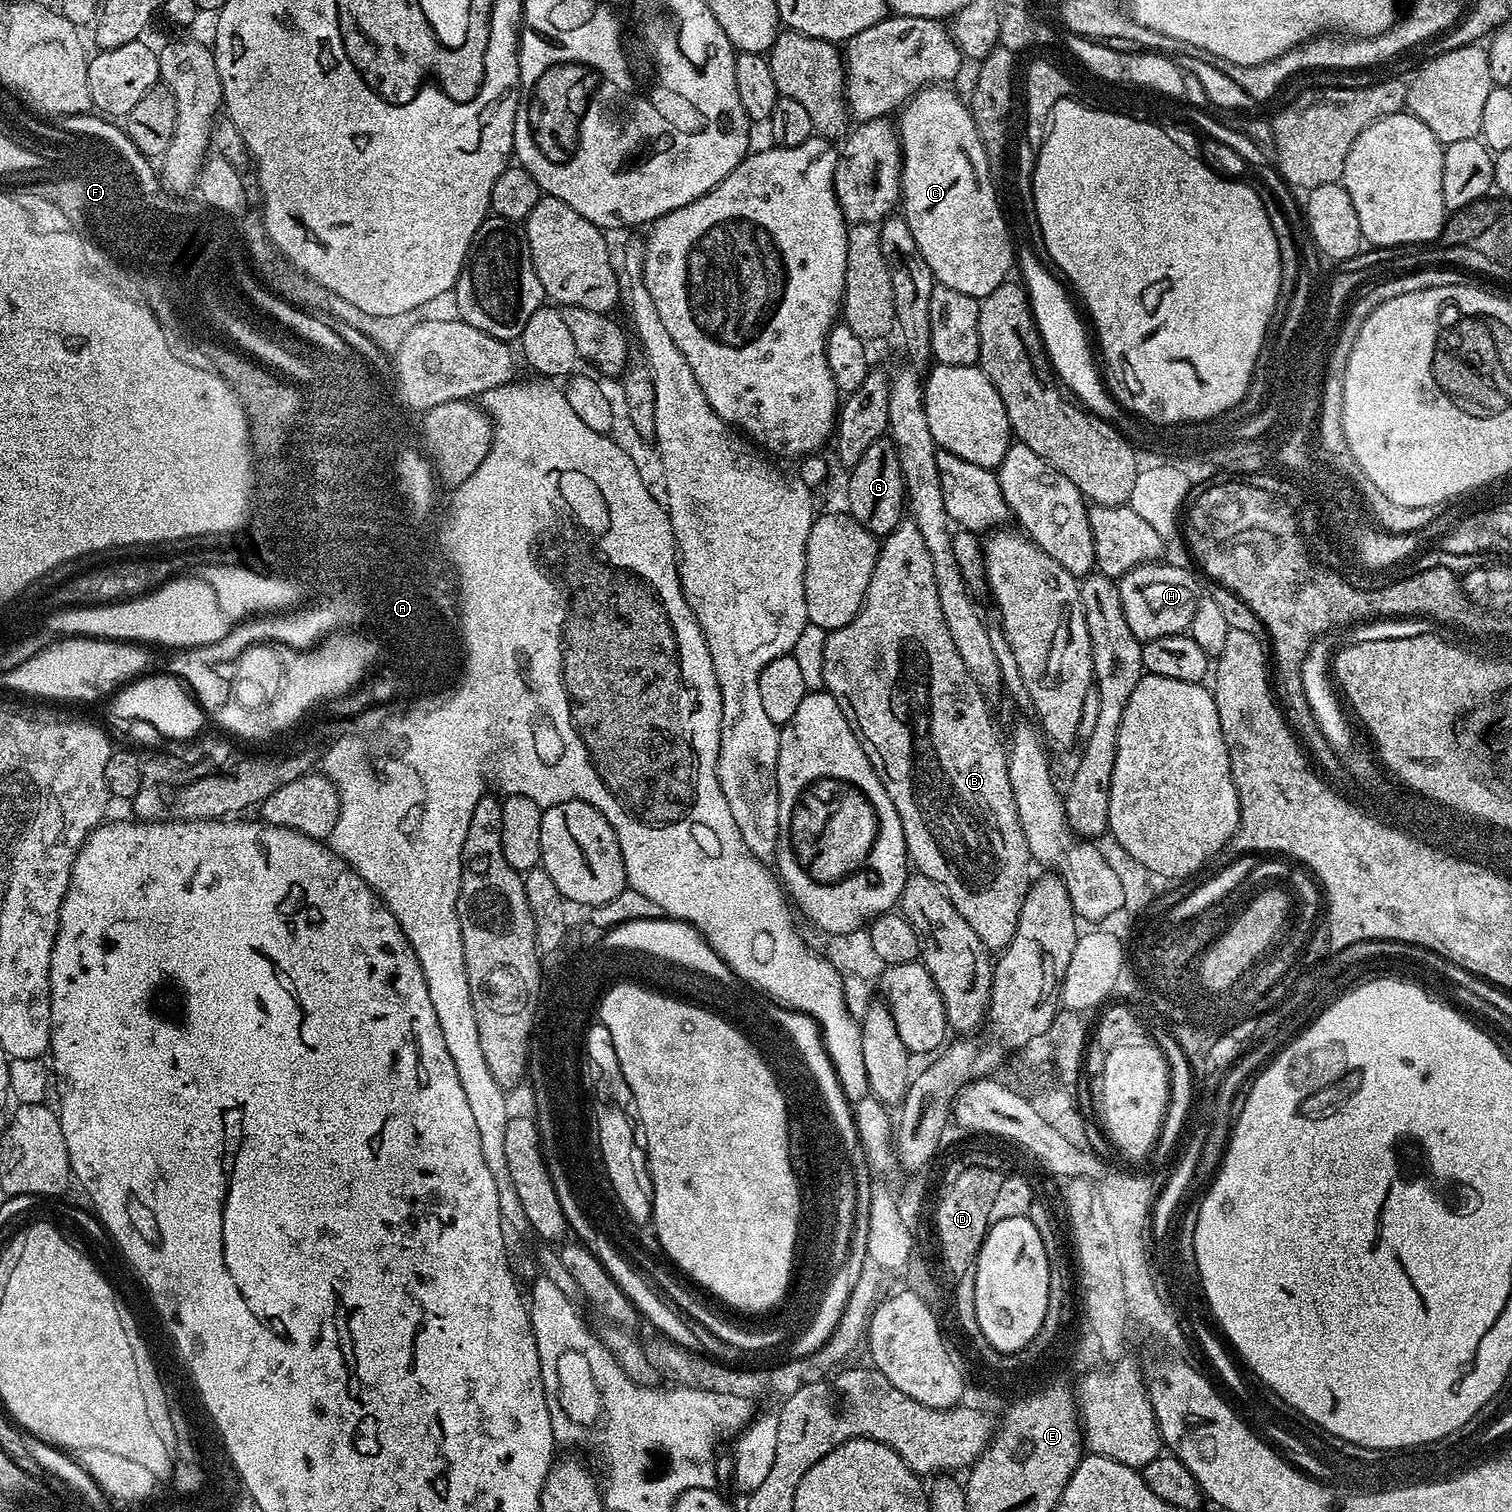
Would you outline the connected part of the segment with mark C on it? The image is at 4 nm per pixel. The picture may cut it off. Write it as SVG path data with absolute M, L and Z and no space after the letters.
M929 86L921 88L907 104L899 109L898 135L900 137L900 150L902 163L900 166L900 194L902 197L902 215L910 226L910 234L914 234L914 242L918 242L918 250L922 250L922 259L926 266L930 266L935 283L950 286L950 290L962 290L962 294L970 294L977 298L983 298L990 294L999 284L1009 279L1008 271L1014 268L1014 245L1008 237L1010 235L1009 221L1001 211L1001 203L996 195L995 186L992 185L991 170L988 168L986 150L982 146L982 138L976 129L976 123L972 117L971 107L956 92L951 92L948 86Z

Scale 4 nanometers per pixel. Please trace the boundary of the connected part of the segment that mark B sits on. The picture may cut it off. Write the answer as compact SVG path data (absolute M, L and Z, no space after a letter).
M911 518L901 520L900 525L891 534L879 541L874 574L870 574L870 586L866 586L864 604L860 607L859 614L846 626L831 629L827 633L822 674L823 687L838 702L846 722L850 722L850 730L854 730L854 738L858 738L886 794L890 794L890 802L894 802L894 810L898 810L911 867L919 875L930 878L937 886L943 888L950 902L954 902L954 906L962 914L962 918L966 918L966 922L974 926L974 934L978 934L985 948L1004 949L1010 938L1014 938L1014 930L1018 926L1018 914L1022 910L1024 895L1028 892L1030 883L1030 875L1028 876L1030 857L1008 777L1006 740L1005 737L1000 737L996 720L988 709L991 708L989 701L980 693L980 688L974 682L970 670L966 670L966 662L962 662L962 654L958 654L958 646L954 646L954 638L950 636L950 626L946 624L946 617L942 614L942 602L938 600L934 562L930 562L930 550L926 550L926 542L922 539L922 533L918 530L915 520Z

